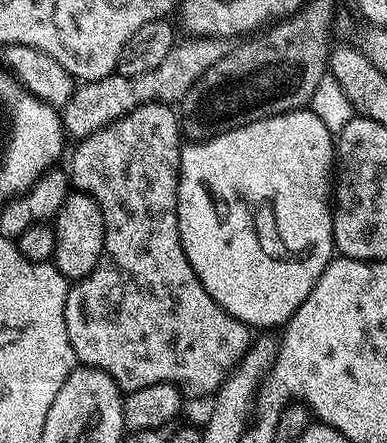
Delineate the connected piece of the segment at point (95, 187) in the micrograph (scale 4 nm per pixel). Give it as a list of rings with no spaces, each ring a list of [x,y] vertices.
[[[153,103],[143,105],[134,111],[130,111],[125,117],[119,117],[114,123],[102,127],[89,137],[83,138],[80,145],[72,153],[72,169],[70,168],[70,181],[81,193],[89,193],[98,203],[98,207],[104,216],[104,250],[94,267],[94,271],[88,277],[75,282],[69,288],[66,299],[66,331],[70,335],[70,347],[74,351],[77,362],[89,369],[100,369],[106,375],[116,380],[116,386],[122,391],[141,389],[142,387],[154,387],[158,383],[171,383],[177,389],[188,393],[192,397],[204,397],[215,394],[221,383],[231,375],[233,369],[239,365],[242,358],[248,354],[250,344],[249,326],[236,317],[231,317],[221,305],[213,299],[202,287],[194,267],[190,267],[190,259],[186,259],[186,251],[182,247],[182,239],[178,231],[178,191],[180,190],[180,151],[182,140],[182,121],[171,104]]]

